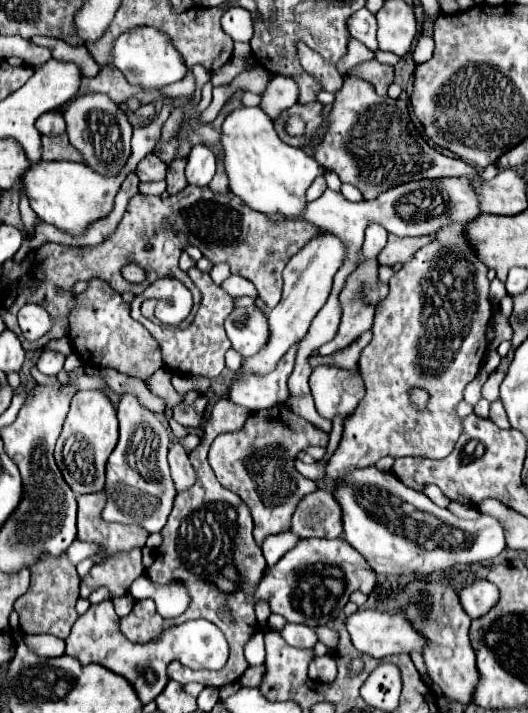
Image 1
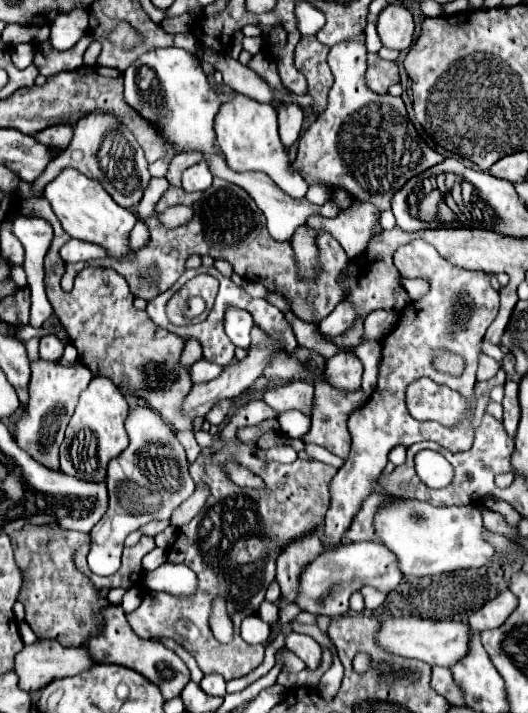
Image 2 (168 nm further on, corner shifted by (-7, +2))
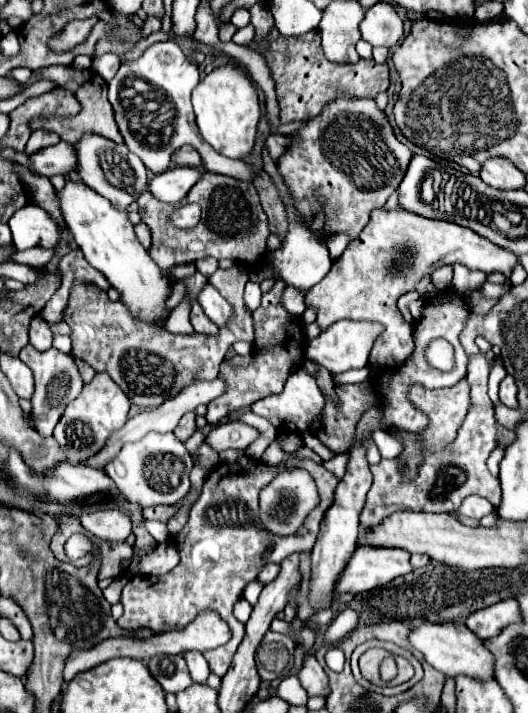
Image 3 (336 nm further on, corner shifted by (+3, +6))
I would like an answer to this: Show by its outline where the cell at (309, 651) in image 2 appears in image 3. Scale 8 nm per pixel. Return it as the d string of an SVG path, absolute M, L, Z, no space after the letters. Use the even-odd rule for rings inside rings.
M306 655L302 669L296 675L302 683L302 687L308 691L308 695L328 695L328 675L324 673L322 665L314 655Z

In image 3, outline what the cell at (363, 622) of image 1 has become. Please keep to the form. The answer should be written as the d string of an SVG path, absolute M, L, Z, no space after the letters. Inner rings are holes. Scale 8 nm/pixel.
M420 623L418 627L410 629L408 635L410 645L420 651L428 665L442 671L446 677L470 675L476 679L490 679L492 677L492 655L484 649L484 643L466 629L464 623Z

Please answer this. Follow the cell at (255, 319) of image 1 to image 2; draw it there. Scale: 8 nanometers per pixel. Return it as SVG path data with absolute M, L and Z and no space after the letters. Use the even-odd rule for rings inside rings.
M238 307L226 309L224 331L236 347L244 347L244 349L250 347L250 329L252 329L252 325L254 325L254 319L250 317L248 311L238 309Z

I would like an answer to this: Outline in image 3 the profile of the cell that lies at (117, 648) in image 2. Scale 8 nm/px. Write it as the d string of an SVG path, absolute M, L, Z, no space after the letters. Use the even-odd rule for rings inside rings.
M156 655L146 661L152 677L162 685L166 693L178 693L186 689L192 679L182 655Z

